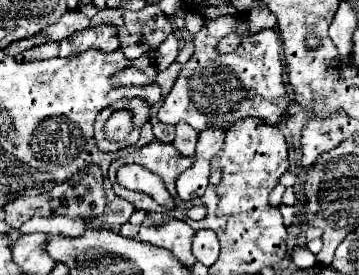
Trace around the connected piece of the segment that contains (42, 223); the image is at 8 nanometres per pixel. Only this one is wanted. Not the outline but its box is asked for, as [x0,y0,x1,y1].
[20,216,86,236]

